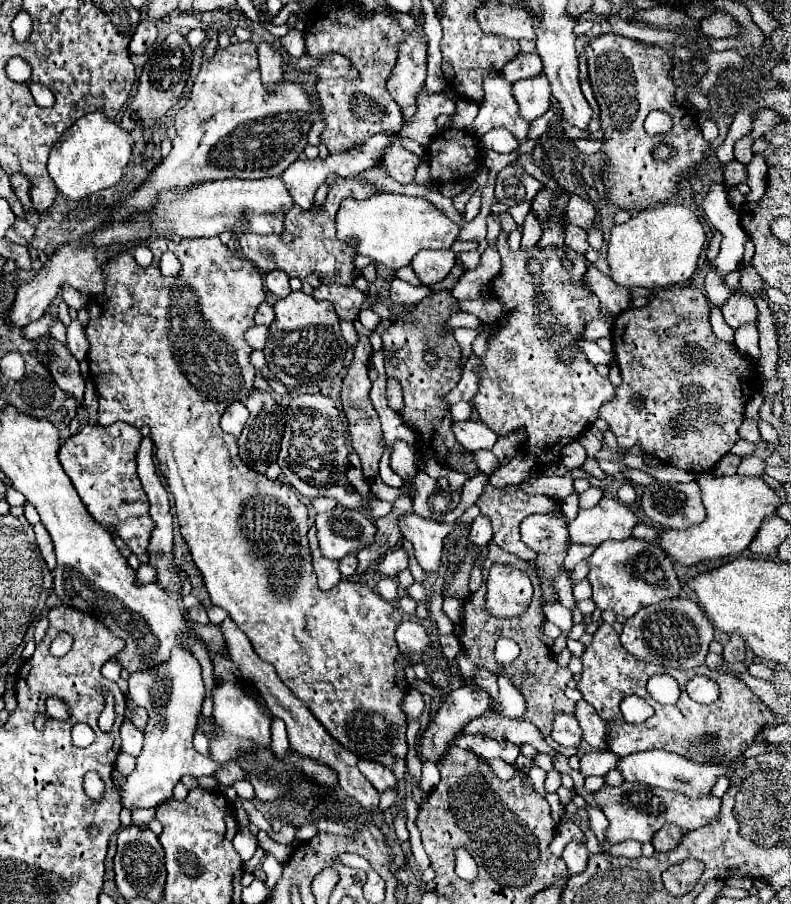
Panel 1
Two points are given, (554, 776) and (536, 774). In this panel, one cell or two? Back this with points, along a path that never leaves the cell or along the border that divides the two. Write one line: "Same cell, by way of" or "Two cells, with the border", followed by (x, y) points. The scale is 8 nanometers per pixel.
Two cells, with the border (546, 773), (544, 786), (546, 792), (548, 793)

